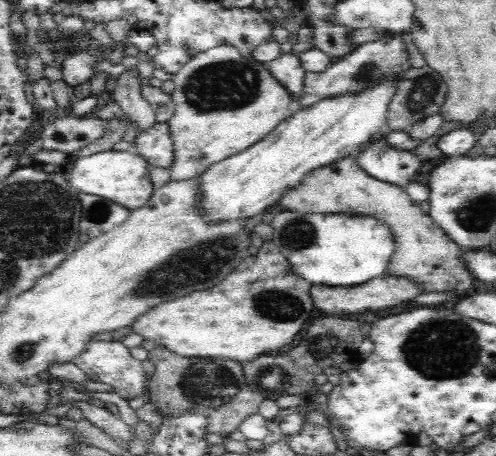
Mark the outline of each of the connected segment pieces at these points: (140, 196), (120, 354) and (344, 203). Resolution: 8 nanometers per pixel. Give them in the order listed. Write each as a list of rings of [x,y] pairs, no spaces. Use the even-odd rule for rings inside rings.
[[[106,149],[102,152],[92,153],[92,156],[76,157],[76,162],[68,170],[68,174],[70,174],[68,179],[76,191],[102,196],[131,210],[136,210],[144,207],[144,204],[152,197],[154,188],[150,181],[148,166],[144,157],[136,152]]]
[[[93,341],[78,357],[72,358],[71,361],[90,375],[92,381],[109,384],[114,392],[127,401],[146,392],[146,371],[142,368],[142,363],[130,354],[130,350],[122,342]]]
[[[354,156],[342,157],[310,169],[296,185],[286,189],[275,204],[282,211],[296,212],[298,215],[352,212],[373,216],[387,222],[395,232],[395,252],[386,275],[418,280],[419,284],[426,287],[426,292],[455,292],[459,295],[472,287],[472,277],[460,263],[462,248],[451,241],[428,213],[424,214],[420,210],[402,185],[370,176],[355,162]]]

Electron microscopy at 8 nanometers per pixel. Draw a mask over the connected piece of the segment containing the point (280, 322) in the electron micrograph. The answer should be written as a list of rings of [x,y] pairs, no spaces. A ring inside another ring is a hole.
[[[271,239],[262,240],[260,250],[256,254],[248,253],[245,257],[220,284],[208,290],[196,290],[190,296],[176,298],[168,304],[160,304],[160,308],[152,308],[148,316],[140,316],[132,324],[132,332],[188,358],[223,358],[242,365],[258,356],[280,354],[282,348],[292,346],[294,338],[302,330],[302,324],[306,324],[314,312],[314,301],[310,295],[313,284],[292,269],[290,262]]]

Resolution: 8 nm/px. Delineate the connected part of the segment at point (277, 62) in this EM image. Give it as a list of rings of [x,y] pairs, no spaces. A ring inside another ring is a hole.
[[[291,51],[287,54],[280,53],[278,58],[268,61],[265,65],[270,69],[272,76],[290,90],[294,99],[301,93],[306,71],[300,62],[300,55]]]

